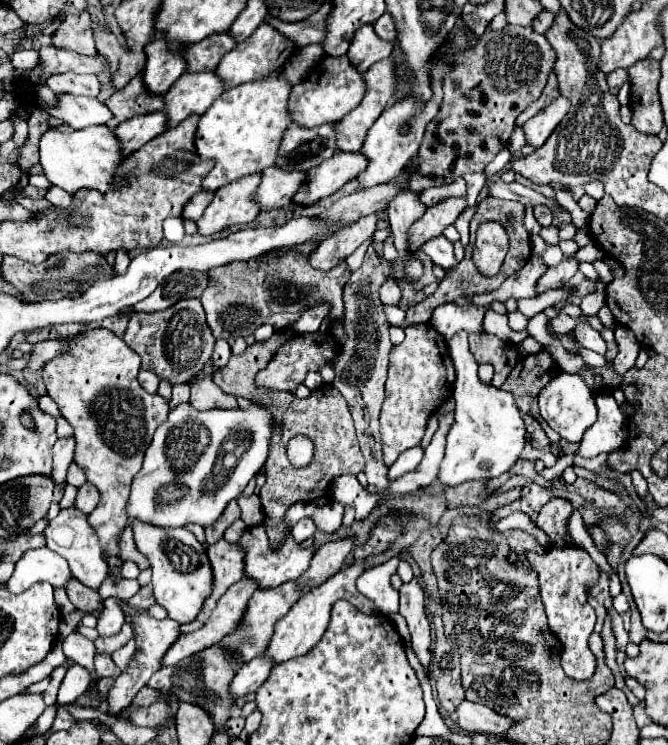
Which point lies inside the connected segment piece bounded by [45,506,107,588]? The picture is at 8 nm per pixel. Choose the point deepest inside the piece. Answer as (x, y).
(70, 535)

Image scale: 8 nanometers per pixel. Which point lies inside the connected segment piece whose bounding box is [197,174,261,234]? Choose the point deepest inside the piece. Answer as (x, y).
(233, 204)

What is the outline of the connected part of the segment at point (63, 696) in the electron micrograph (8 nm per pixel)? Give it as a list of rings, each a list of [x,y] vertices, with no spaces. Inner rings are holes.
[[[79,664],[71,666],[61,682],[61,688],[59,688],[59,696],[57,696],[57,702],[59,704],[69,704],[69,702],[75,702],[83,692],[87,692],[91,684],[91,672]]]

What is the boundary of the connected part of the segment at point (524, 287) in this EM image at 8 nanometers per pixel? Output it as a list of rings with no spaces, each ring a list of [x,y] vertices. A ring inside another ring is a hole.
[[[531,258],[521,270],[517,270],[511,278],[503,282],[503,286],[495,292],[481,294],[481,296],[471,296],[475,306],[489,306],[493,300],[509,300],[509,298],[537,298],[537,282],[545,274],[547,266],[543,264],[541,258]]]

